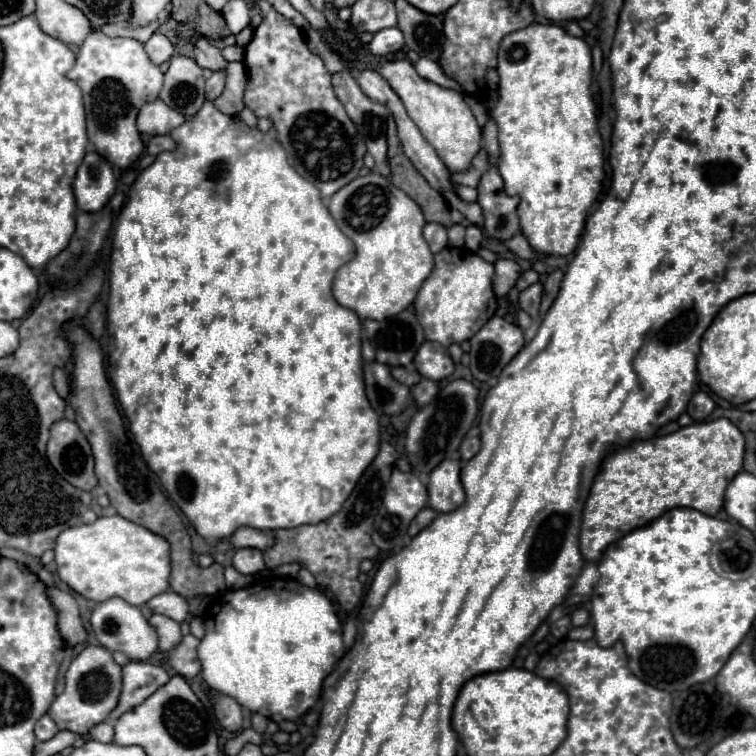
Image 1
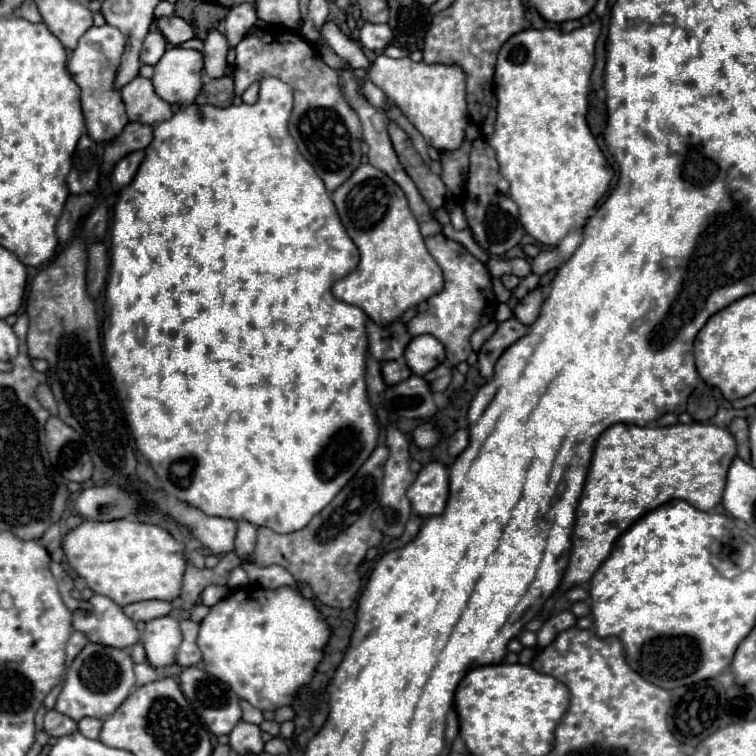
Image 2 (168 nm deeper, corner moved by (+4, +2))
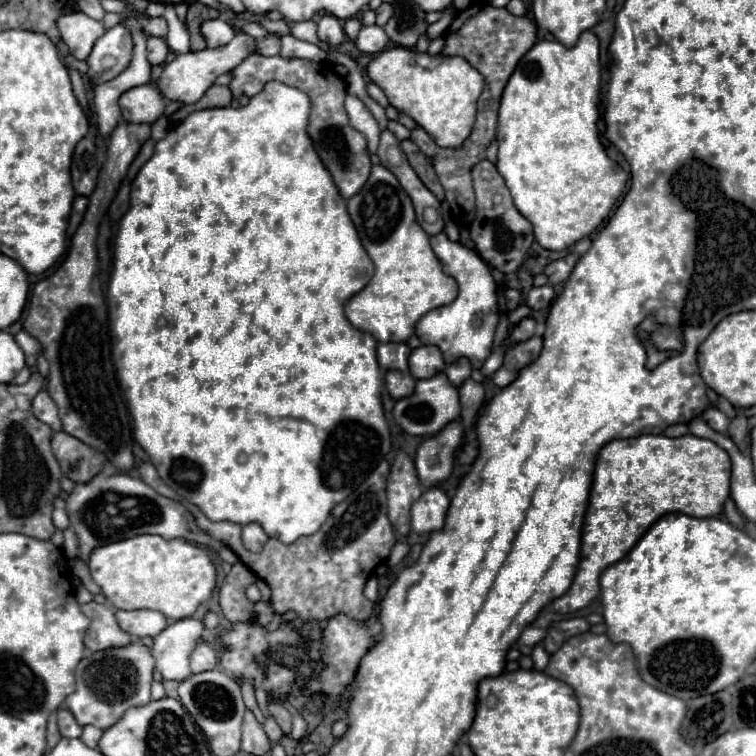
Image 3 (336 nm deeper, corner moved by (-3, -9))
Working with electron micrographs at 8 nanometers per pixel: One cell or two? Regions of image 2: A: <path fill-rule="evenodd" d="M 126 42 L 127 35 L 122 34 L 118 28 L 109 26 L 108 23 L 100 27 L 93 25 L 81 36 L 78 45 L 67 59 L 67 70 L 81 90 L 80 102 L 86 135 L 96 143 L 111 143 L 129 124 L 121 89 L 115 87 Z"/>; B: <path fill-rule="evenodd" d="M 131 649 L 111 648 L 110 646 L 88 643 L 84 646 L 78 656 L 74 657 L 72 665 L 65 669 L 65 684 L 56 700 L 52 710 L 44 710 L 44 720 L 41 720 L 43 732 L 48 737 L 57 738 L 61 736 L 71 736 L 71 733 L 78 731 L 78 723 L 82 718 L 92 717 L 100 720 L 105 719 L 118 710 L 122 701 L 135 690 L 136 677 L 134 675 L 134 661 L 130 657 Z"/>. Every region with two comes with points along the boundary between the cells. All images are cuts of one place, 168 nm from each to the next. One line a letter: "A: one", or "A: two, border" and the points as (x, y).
A: one
B: two, border (52, 709), (68, 715), (76, 722)

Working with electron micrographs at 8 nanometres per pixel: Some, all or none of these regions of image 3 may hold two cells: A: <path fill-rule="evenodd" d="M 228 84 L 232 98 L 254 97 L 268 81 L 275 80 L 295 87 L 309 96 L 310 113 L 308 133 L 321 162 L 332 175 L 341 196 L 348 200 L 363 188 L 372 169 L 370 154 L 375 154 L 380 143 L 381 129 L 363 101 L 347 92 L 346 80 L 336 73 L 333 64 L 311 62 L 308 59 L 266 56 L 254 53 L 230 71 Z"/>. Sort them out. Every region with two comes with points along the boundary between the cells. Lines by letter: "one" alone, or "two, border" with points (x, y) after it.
A: two, border (346, 91), (343, 105), (348, 121), (364, 136), (367, 150), (370, 153)

